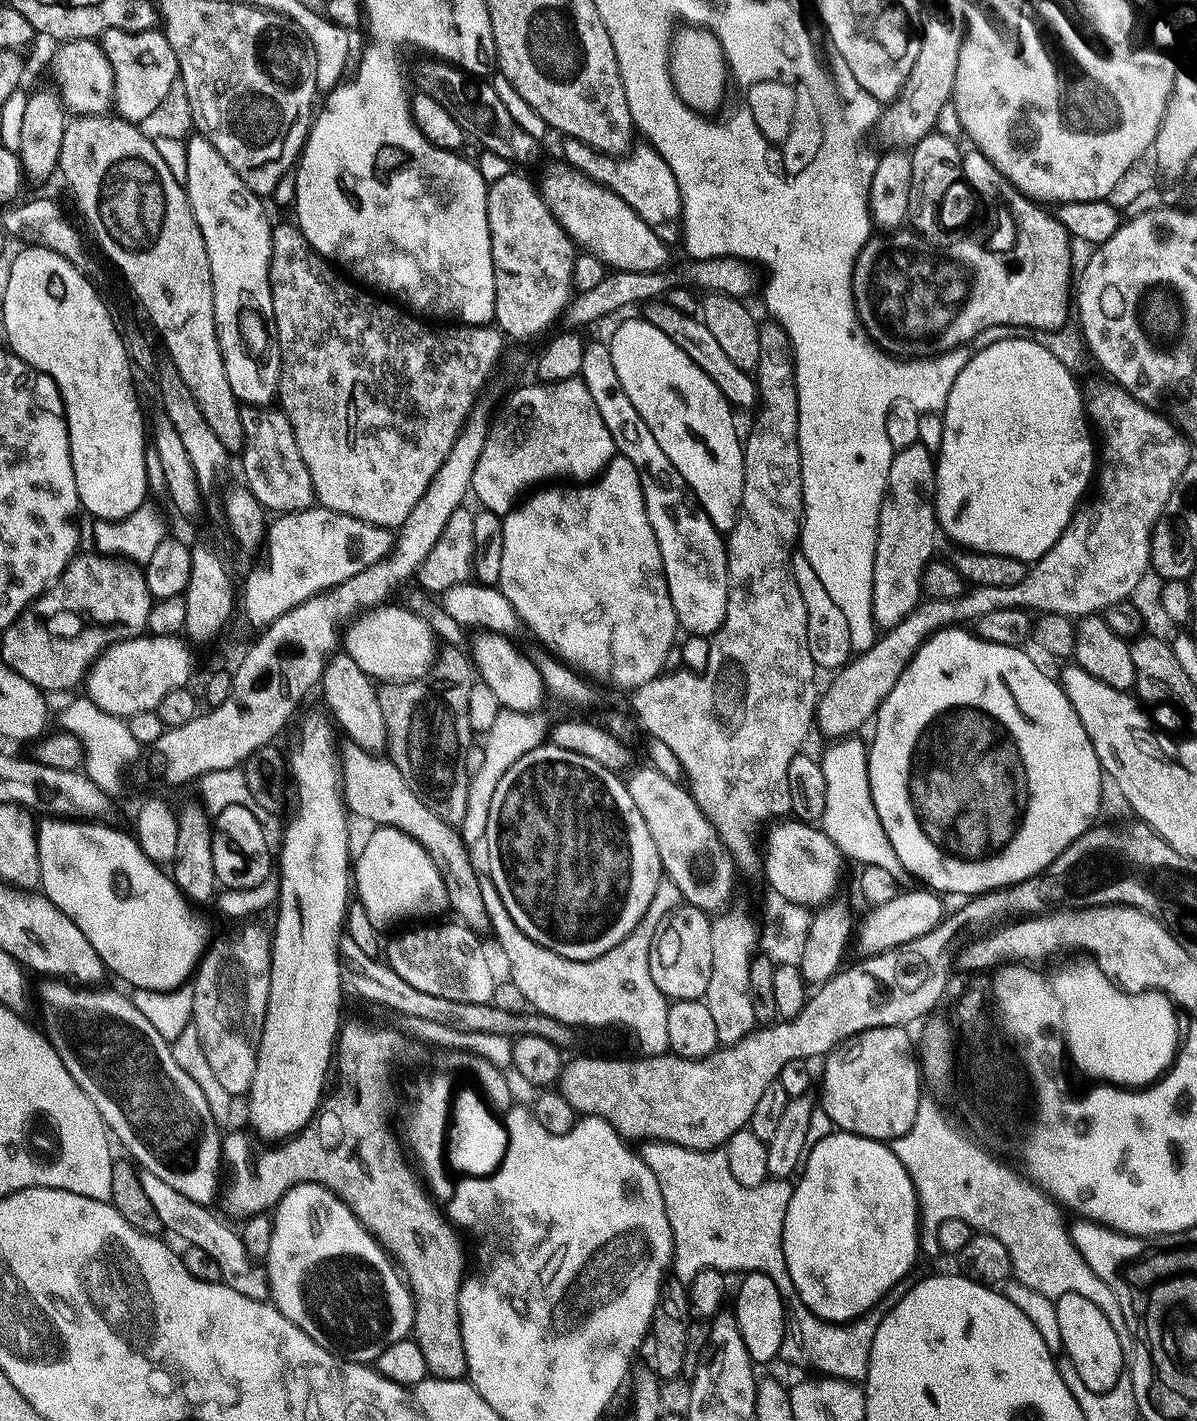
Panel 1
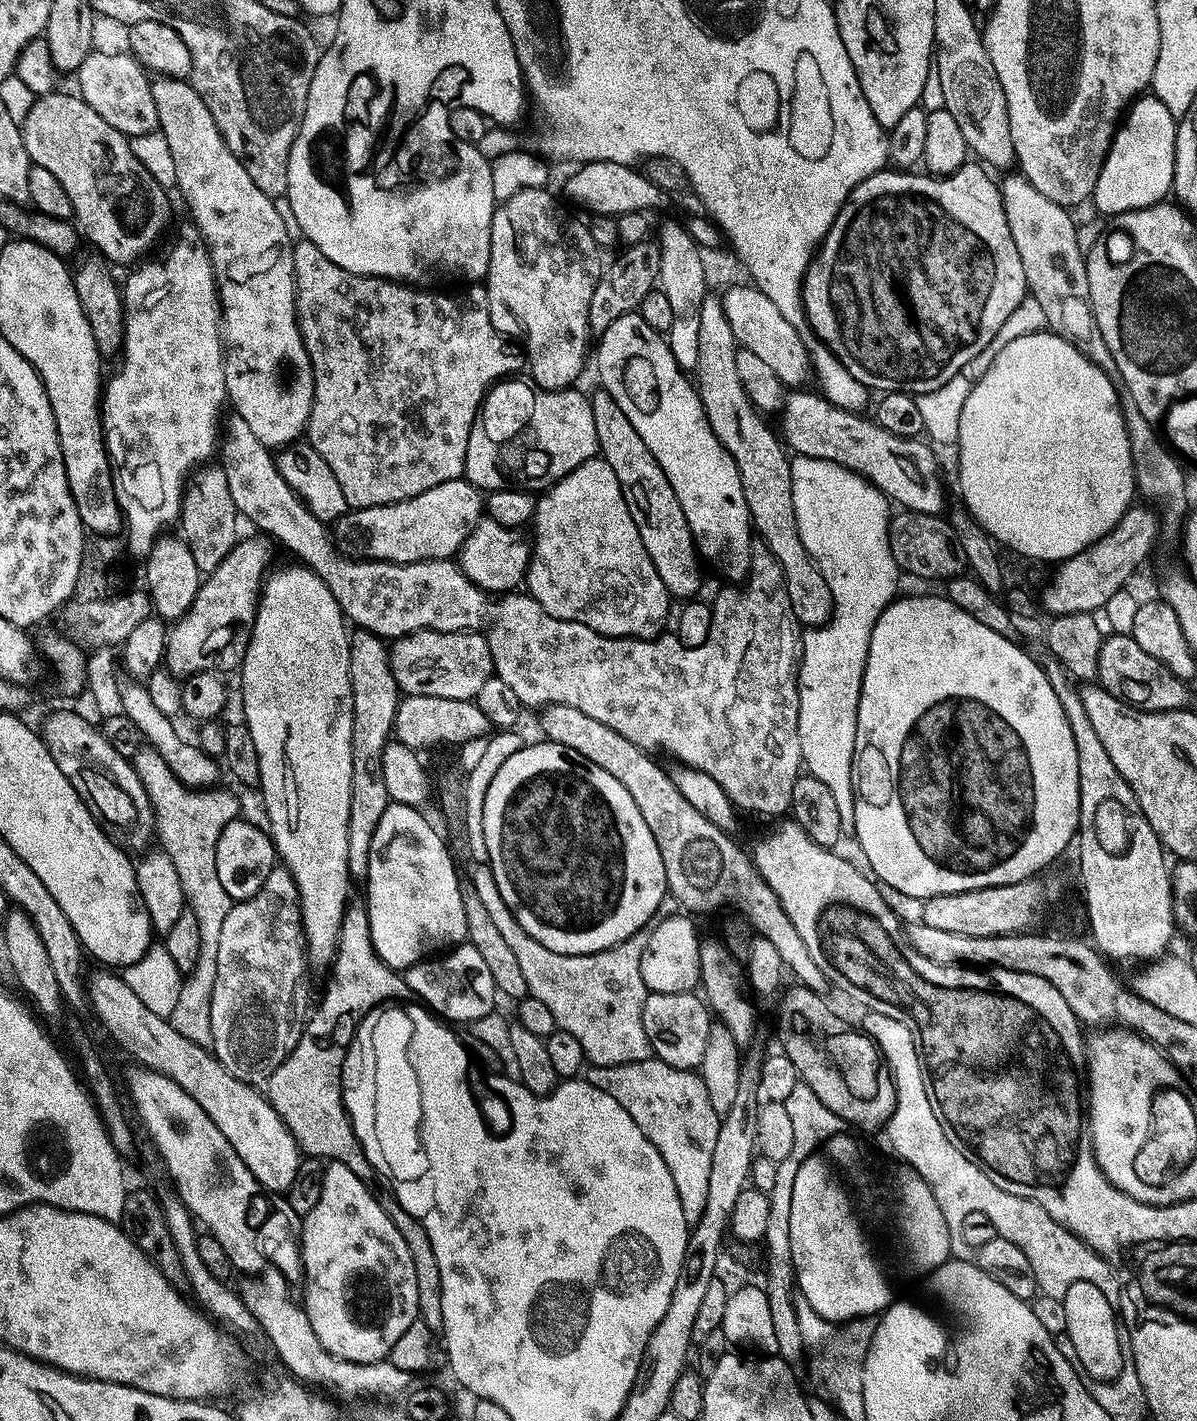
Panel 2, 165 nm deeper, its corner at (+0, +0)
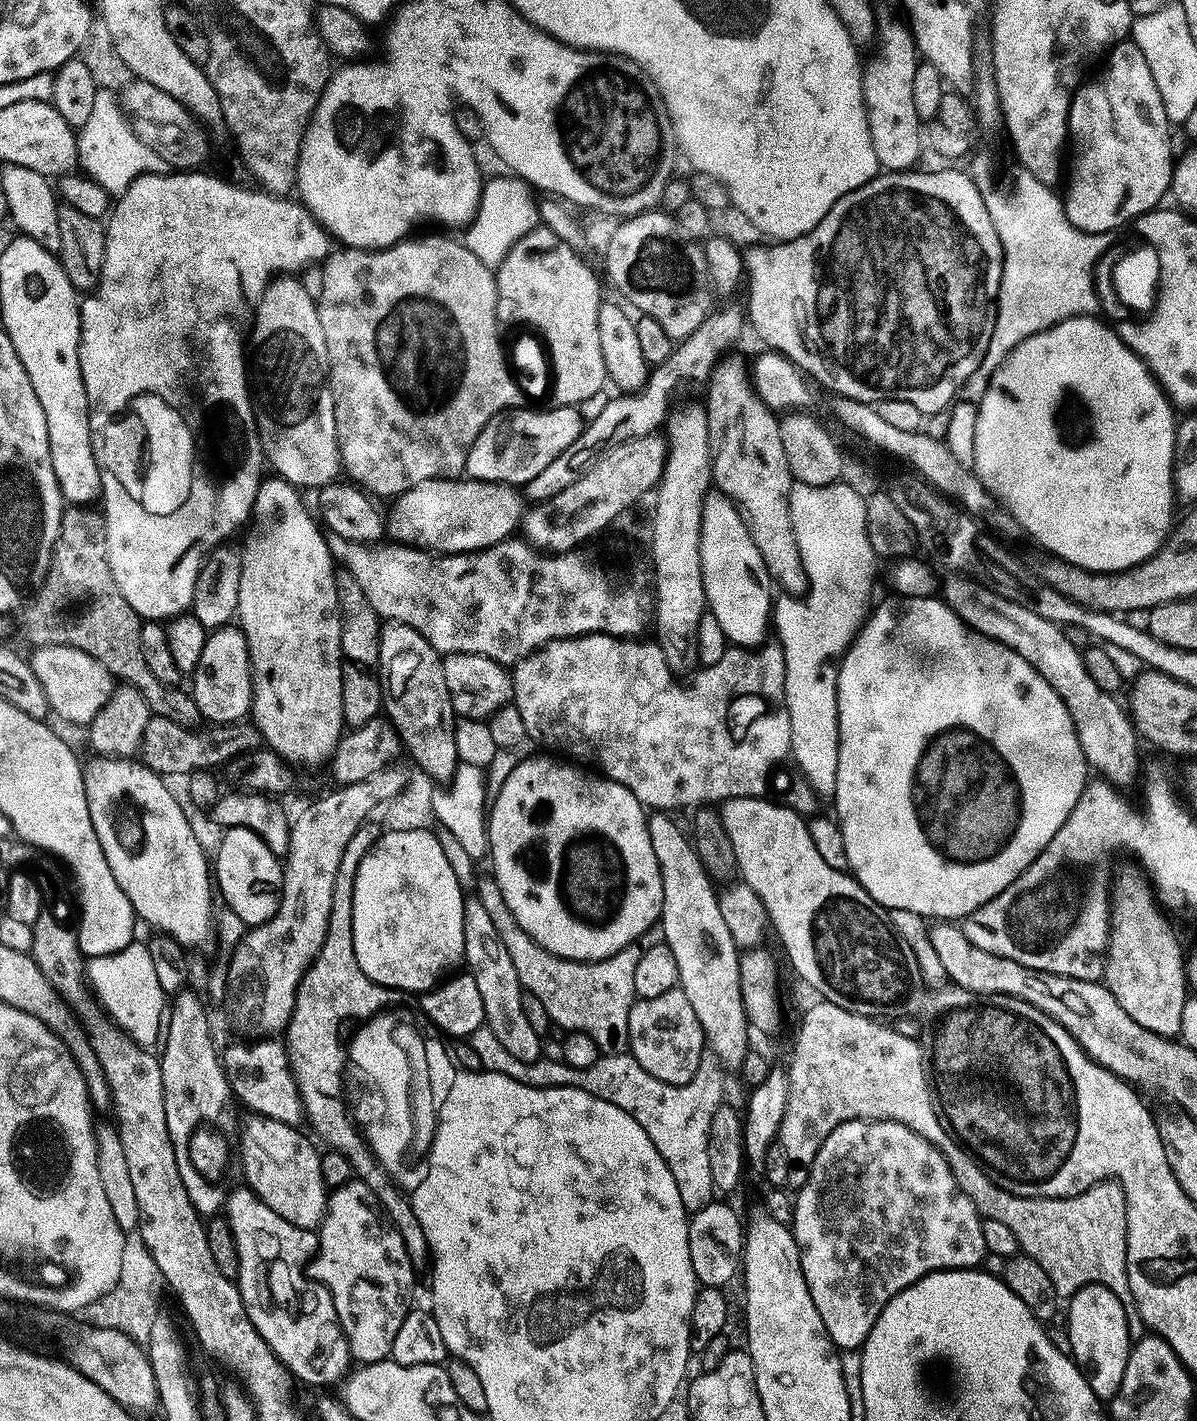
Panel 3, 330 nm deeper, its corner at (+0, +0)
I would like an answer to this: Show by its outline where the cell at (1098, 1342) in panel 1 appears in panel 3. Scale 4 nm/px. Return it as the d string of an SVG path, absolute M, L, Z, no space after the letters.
M1101 1284L1086 1286L1071 1297L1069 1304L1072 1305L1066 1308L1066 1329L1073 1343L1071 1357L1088 1379L1090 1390L1094 1390L1096 1397L1101 1402L1111 1402L1122 1386L1122 1378L1132 1353L1133 1342L1127 1326L1126 1310L1119 1298Z

